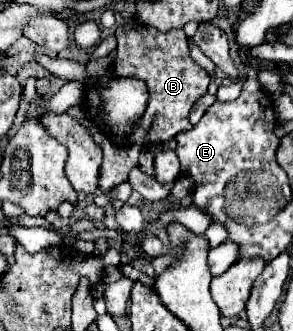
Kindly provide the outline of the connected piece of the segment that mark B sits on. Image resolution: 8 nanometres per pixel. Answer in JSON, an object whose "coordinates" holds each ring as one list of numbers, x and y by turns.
{"coordinates":[[118,27,118,51,116,51,116,63,114,63,114,75,126,75,126,77,140,77,148,85,148,109,136,123,136,129,132,133,132,141,144,143,144,147,152,143,164,143,172,137,176,137,182,131,192,129,192,123,188,121,188,113,192,105,206,95,206,89,210,85,210,75,206,69,202,69,192,57,188,49,188,37,182,29,174,29,168,33,156,33,152,27]]}

